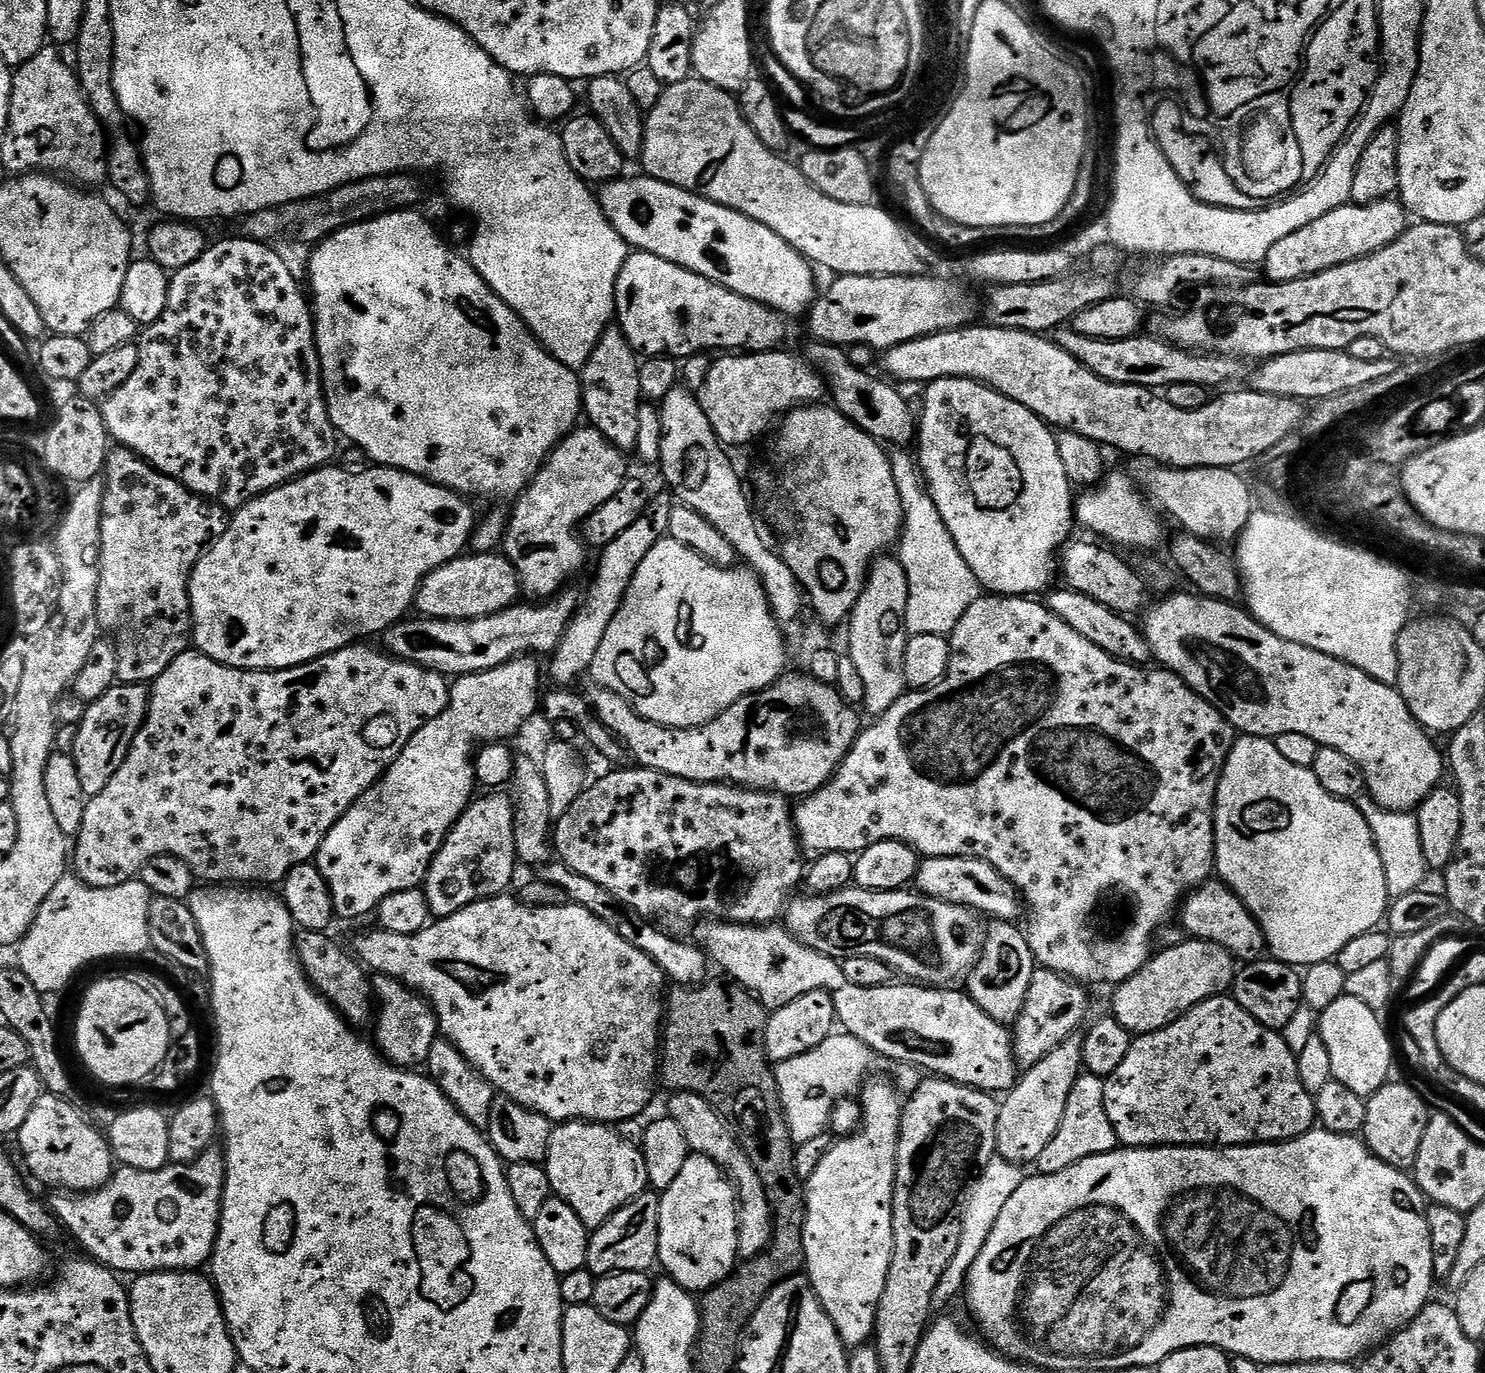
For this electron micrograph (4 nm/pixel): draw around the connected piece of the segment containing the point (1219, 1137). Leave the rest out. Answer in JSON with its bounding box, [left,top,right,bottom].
[1104,995,1317,1148]

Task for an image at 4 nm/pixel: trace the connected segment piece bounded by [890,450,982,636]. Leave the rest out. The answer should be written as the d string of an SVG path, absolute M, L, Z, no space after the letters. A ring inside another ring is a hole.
M908 450L891 453L892 473L898 486L898 498L902 498L904 527L898 541L898 559L906 570L910 598L906 602L906 626L909 636L918 634L938 634L948 636L958 626L962 614L981 595L980 583L974 578L966 558L958 554L938 506L930 498L920 466L915 455ZM896 452L896 453L895 453Z

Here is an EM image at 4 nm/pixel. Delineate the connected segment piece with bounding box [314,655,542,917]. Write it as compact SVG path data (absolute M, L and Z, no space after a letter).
M531 655L520 656L494 670L455 677L446 710L442 710L438 718L426 722L426 726L410 738L379 782L328 831L314 863L330 886L332 901L341 917L375 913L377 906L390 894L423 885L432 859L474 799L472 791L478 788L474 757L478 749L486 744L511 741L523 723L541 707L542 668L532 660L535 659Z

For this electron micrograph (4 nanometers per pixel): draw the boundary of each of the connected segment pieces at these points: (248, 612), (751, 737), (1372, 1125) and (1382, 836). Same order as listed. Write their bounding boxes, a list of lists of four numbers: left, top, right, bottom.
[[188,466,478,672],[586,674,862,798],[1362,1084,1430,1170],[1356,794,1430,897]]

